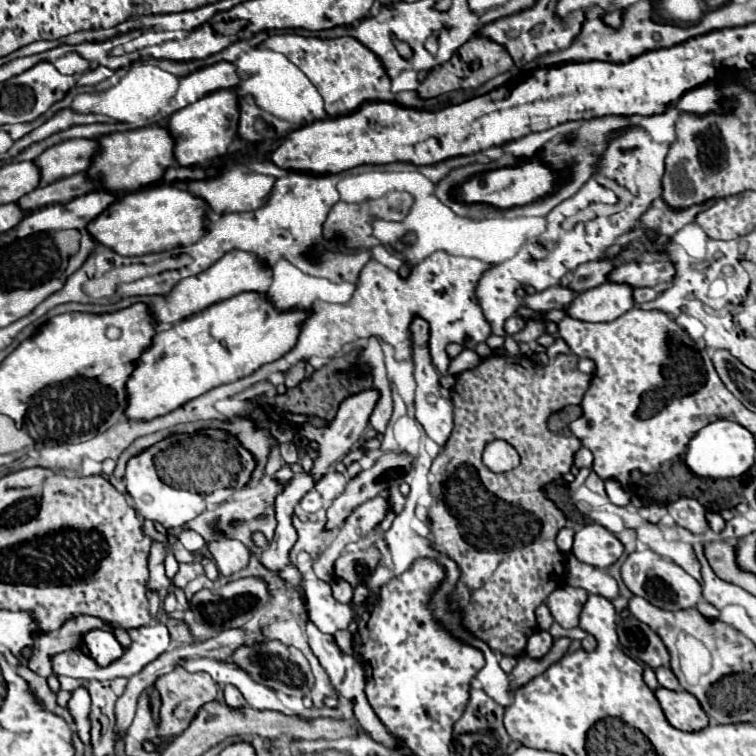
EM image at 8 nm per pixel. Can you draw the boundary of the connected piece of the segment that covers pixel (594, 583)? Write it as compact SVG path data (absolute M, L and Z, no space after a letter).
M572 553L566 555L566 583L572 587L582 587L592 595L604 595L608 599L614 599L614 591L618 591L616 581L606 571L578 561Z

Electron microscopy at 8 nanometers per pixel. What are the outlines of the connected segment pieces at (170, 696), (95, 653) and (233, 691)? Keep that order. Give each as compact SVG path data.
M176 667L172 673L158 677L154 687L162 699L160 721L156 723L156 729L158 729L158 737L164 741L164 745L170 745L172 739L178 737L192 723L198 709L204 703L216 701L216 695L218 695L218 685L214 683L214 679L208 673L188 673L184 667Z
M92 629L86 635L82 635L82 641L88 645L92 659L102 667L108 667L124 655L124 647L118 643L112 631Z
M232 685L224 687L224 701L226 701L226 705L230 709L242 709L242 707L246 707L246 701L244 701L242 693L236 687L232 687Z

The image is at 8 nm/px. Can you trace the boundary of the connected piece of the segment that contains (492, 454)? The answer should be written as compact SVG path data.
M492 441L492 443L488 443L488 447L486 447L484 463L486 463L486 467L488 467L490 471L494 471L494 473L504 473L504 471L510 471L510 469L518 467L520 457L518 457L516 449L510 447L506 441Z

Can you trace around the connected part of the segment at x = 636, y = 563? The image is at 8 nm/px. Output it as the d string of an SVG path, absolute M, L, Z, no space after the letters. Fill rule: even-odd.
M644 549L644 551L634 551L626 557L626 561L620 567L620 575L624 585L638 597L644 597L652 605L668 611L680 611L680 609L690 609L696 607L696 603L702 599L702 587L700 583L690 577L682 567L678 567L672 561L662 559L658 553Z

